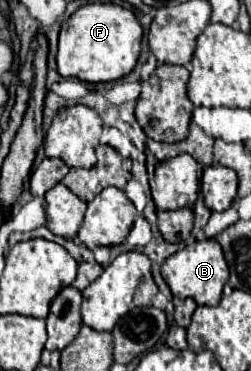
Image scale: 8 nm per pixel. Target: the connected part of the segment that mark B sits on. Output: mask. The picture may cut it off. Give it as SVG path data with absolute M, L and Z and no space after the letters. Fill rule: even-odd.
M214 239L196 241L186 245L182 251L176 251L162 263L162 277L168 283L170 291L178 299L194 299L198 305L218 305L222 289L228 281L228 265L222 255L222 247Z

